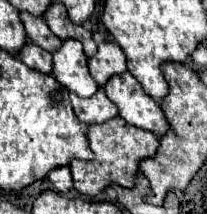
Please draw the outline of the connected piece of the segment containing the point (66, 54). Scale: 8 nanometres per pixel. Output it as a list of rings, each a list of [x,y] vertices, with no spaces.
[[[77,39],[63,41],[61,49],[53,53],[53,75],[61,85],[79,97],[91,97],[99,87],[89,75],[87,55]]]

